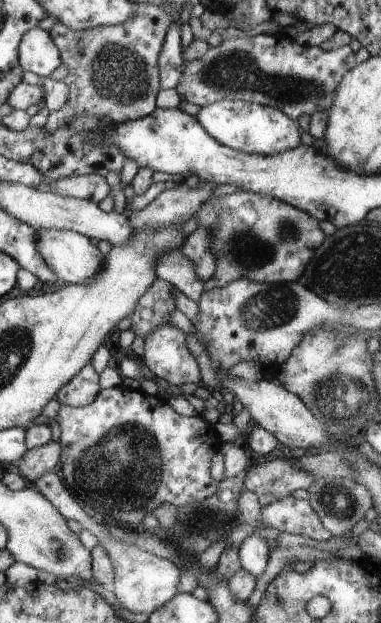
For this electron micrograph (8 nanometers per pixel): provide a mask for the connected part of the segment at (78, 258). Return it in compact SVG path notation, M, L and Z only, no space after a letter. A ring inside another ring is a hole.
M68 228L38 231L36 250L38 250L36 254L40 254L40 260L44 260L44 264L56 274L59 280L67 284L90 282L100 272L100 266L104 264L104 258L106 258L106 255L100 252L93 240L82 236L79 232L68 230Z

